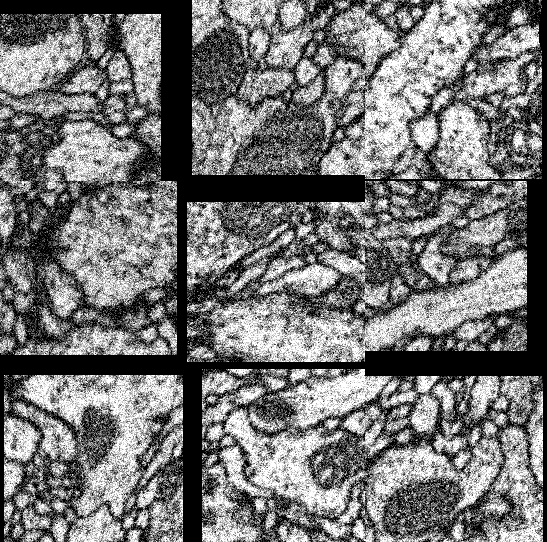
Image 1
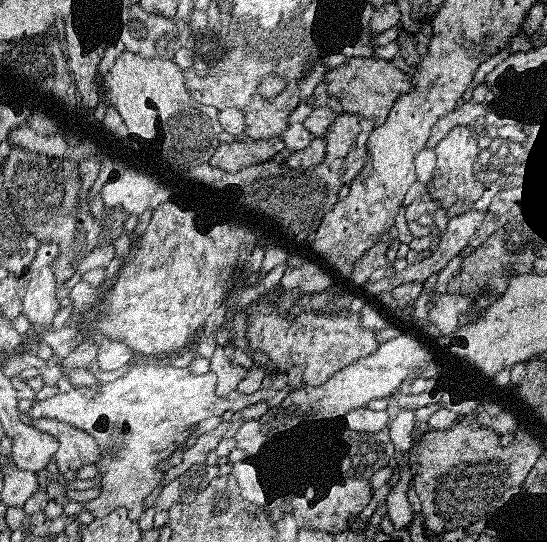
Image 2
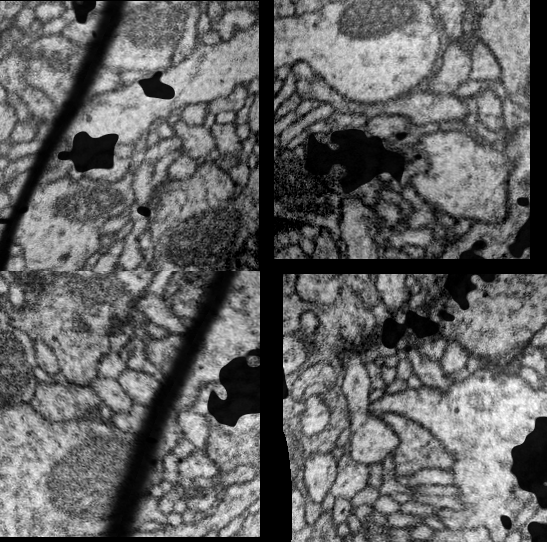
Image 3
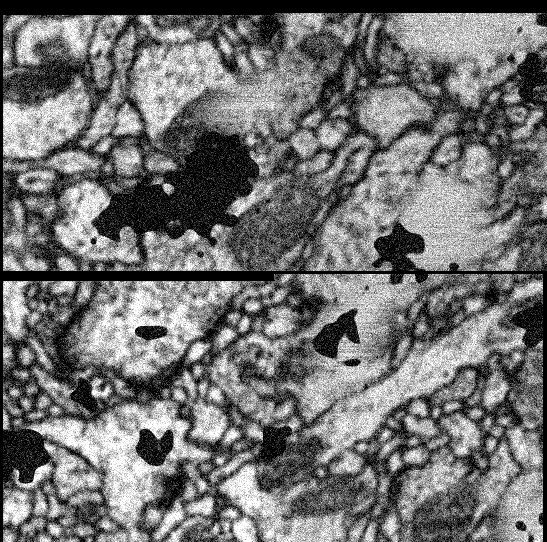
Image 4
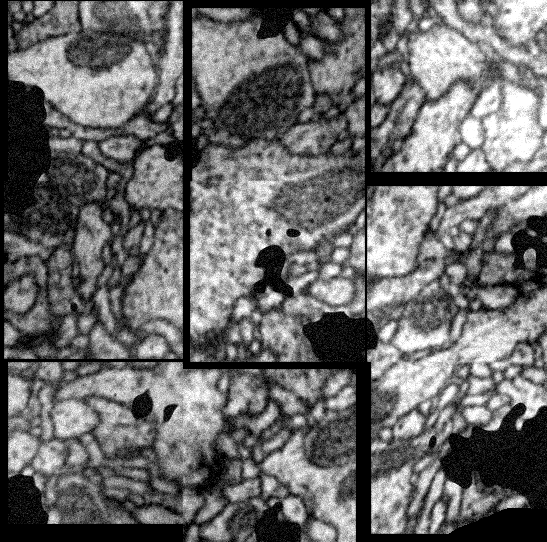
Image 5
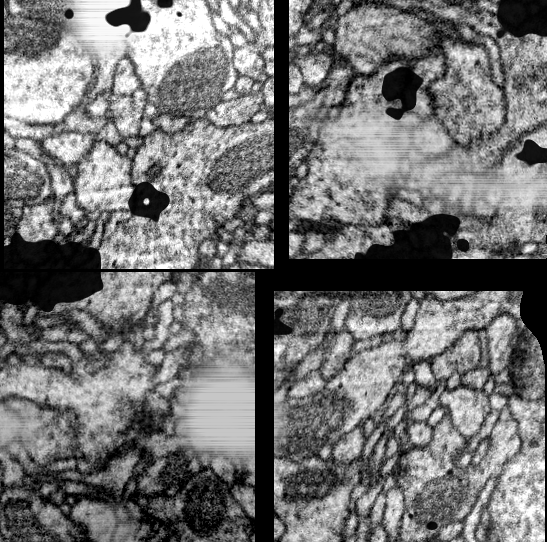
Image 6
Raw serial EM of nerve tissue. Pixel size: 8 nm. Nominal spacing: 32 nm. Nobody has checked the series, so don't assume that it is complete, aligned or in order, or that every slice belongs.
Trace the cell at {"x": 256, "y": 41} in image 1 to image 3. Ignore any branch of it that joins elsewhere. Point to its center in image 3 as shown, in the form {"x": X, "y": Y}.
{"x": 48, "y": 361}

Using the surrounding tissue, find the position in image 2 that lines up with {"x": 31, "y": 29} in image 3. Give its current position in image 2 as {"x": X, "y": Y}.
{"x": 259, "y": 277}

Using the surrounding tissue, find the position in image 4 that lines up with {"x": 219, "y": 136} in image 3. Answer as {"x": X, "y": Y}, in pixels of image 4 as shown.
{"x": 450, "y": 423}

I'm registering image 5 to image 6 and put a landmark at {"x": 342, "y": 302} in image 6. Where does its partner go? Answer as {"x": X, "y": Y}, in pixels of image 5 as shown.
{"x": 388, "y": 321}

